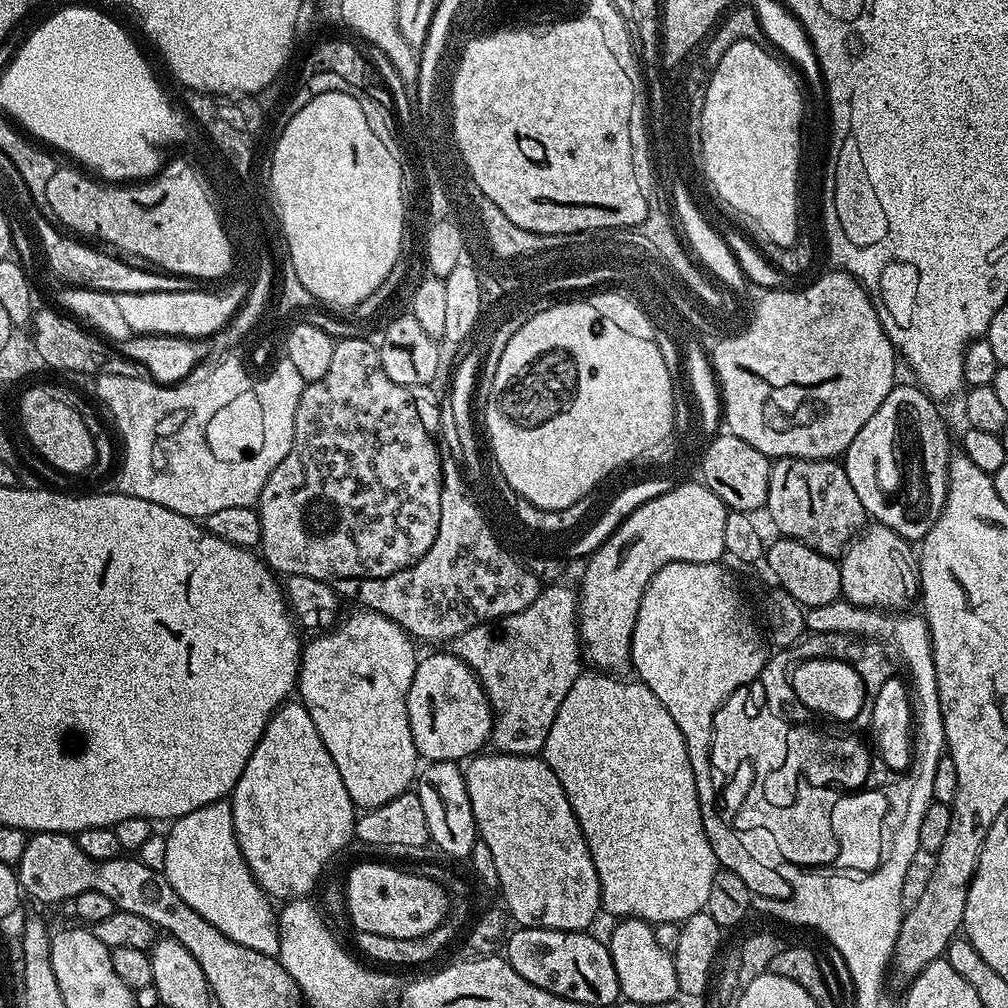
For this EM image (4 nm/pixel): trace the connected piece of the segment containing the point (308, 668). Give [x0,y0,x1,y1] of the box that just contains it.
[298,610,418,810]

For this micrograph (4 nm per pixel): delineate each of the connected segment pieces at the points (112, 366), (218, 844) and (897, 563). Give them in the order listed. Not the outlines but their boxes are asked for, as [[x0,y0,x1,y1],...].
[[30,308,145,378],[164,799,280,957],[838,523,918,610]]

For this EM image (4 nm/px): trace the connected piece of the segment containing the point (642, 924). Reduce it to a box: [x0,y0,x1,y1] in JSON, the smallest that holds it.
[606,918,680,1006]

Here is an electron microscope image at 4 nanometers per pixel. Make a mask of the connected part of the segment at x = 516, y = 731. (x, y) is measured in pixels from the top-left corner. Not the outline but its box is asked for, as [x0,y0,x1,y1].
[451,584,582,756]

